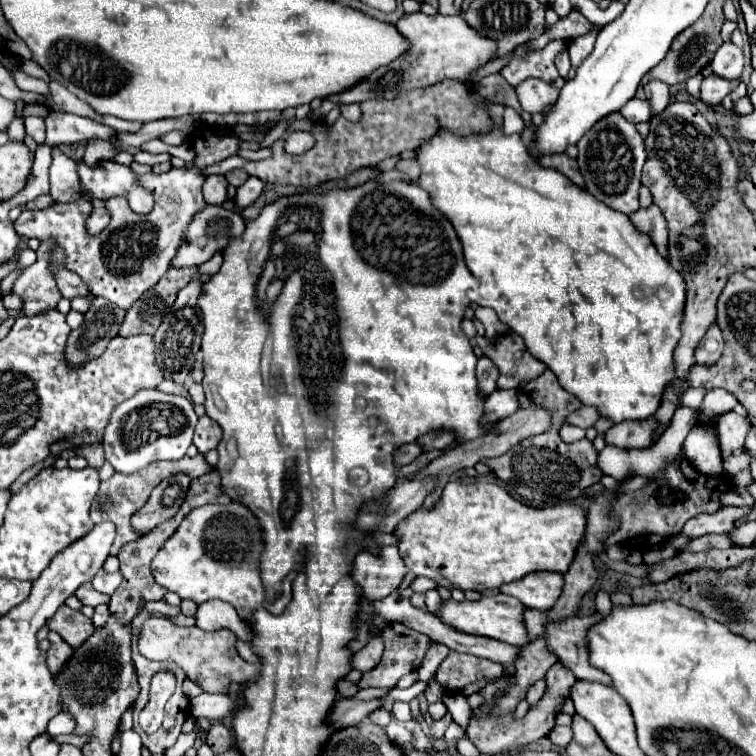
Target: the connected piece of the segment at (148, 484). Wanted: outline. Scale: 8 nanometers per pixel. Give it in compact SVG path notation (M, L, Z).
M198 454L198 456L194 456L194 458L184 456L184 458L172 460L172 462L154 462L154 464L146 466L146 468L142 468L142 470L130 474L130 476L124 476L124 474L118 474L118 472L116 472L110 480L102 482L98 494L96 494L94 502L92 502L90 518L92 518L94 524L104 522L104 520L112 520L112 522L116 524L118 534L116 534L116 540L114 540L114 544L112 544L110 554L116 556L118 550L120 550L126 542L132 542L132 540L138 538L138 534L132 532L132 528L130 528L130 516L146 504L150 492L154 490L156 484L160 484L160 480L164 480L164 478L168 478L168 476L172 476L172 474L178 474L178 472L186 472L186 474L190 474L190 478L196 478L196 476L202 476L202 474L208 474L208 472L214 472L214 470L216 470L216 468L210 466L210 464L204 460L202 454Z

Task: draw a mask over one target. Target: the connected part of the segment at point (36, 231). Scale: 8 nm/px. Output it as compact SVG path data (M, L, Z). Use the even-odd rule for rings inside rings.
M218 134L216 138L206 138L204 144L196 144L196 138L194 138L192 148L196 152L194 166L190 170L186 170L184 174L182 174L182 170L174 170L172 167L172 170L166 172L166 174L146 174L144 176L144 188L152 190L152 194L154 194L154 208L152 208L150 214L140 216L140 214L132 212L128 208L126 198L120 198L120 196L108 198L108 212L110 212L110 218L112 220L110 220L110 224L100 234L94 234L92 236L88 232L88 228L86 228L86 220L92 214L92 204L86 202L86 200L76 200L76 202L68 202L68 204L58 204L56 202L56 204L52 204L52 206L48 206L44 210L24 210L20 214L20 218L14 222L14 226L16 226L16 230L20 234L24 234L28 238L38 238L40 240L40 248L36 250L38 260L32 266L28 266L18 276L18 280L12 286L12 294L16 294L16 296L22 298L22 312L26 316L32 316L32 314L42 314L44 310L56 310L56 304L62 298L60 292L58 292L58 288L56 288L54 278L48 272L52 238L54 238L54 242L62 244L62 248L66 250L66 254L68 254L66 266L70 270L74 270L76 274L80 274L80 278L88 286L88 292L94 294L94 296L108 298L112 304L128 310L132 306L132 302L136 298L140 298L142 292L146 292L150 286L154 286L164 276L164 272L170 270L172 258L176 256L176 250L180 248L180 242L184 240L184 230L190 226L194 214L206 208L206 202L204 202L204 196L202 196L202 186L204 186L206 176L202 174L202 168L206 168L210 164L218 164L220 160L224 160L224 158L228 158L232 154L238 154L238 150L240 150L240 138L234 136L234 134ZM146 224L156 230L156 238L146 238Z

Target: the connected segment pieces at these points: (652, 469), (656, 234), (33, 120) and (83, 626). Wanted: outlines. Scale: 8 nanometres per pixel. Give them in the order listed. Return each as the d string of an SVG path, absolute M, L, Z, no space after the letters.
M678 408L674 412L672 426L662 434L662 438L654 446L650 446L648 450L616 450L616 446L606 446L598 454L598 466L604 474L616 478L618 482L622 482L628 476L648 476L650 478L652 474L658 474L660 470L664 470L664 466L670 466L670 462L674 462L678 458L684 438L694 424L696 424L696 412L692 408Z
M656 204L636 210L636 214L630 214L630 220L634 222L634 226L638 226L640 232L646 232L652 236L652 242L656 244L660 254L664 254L664 256L668 254L668 250L666 250L668 226L666 226L666 218L664 218L662 210Z
M30 116L30 118L24 120L24 126L26 126L26 134L32 136L38 146L46 144L46 126L44 126L44 118Z
M66 604L58 608L58 612L46 622L46 626L58 632L72 648L80 646L94 632L94 622L88 620L82 612L68 608Z

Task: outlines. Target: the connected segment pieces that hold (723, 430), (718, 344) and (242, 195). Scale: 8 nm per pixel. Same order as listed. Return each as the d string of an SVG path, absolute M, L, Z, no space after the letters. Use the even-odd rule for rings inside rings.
M726 412L726 414L716 416L714 428L716 428L716 438L720 444L722 460L726 460L728 456L732 456L734 450L744 448L744 438L750 430L750 422L748 418L738 416L736 412Z
M714 324L714 326L706 332L706 336L700 340L700 344L696 346L694 358L696 358L698 364L712 366L712 364L716 364L716 362L722 358L722 350L724 350L722 332L720 332L720 328Z
M250 176L240 188L238 188L238 194L236 194L236 204L240 208L246 208L250 204L254 204L258 200L258 196L262 194L262 188L264 188L264 182L256 176Z

